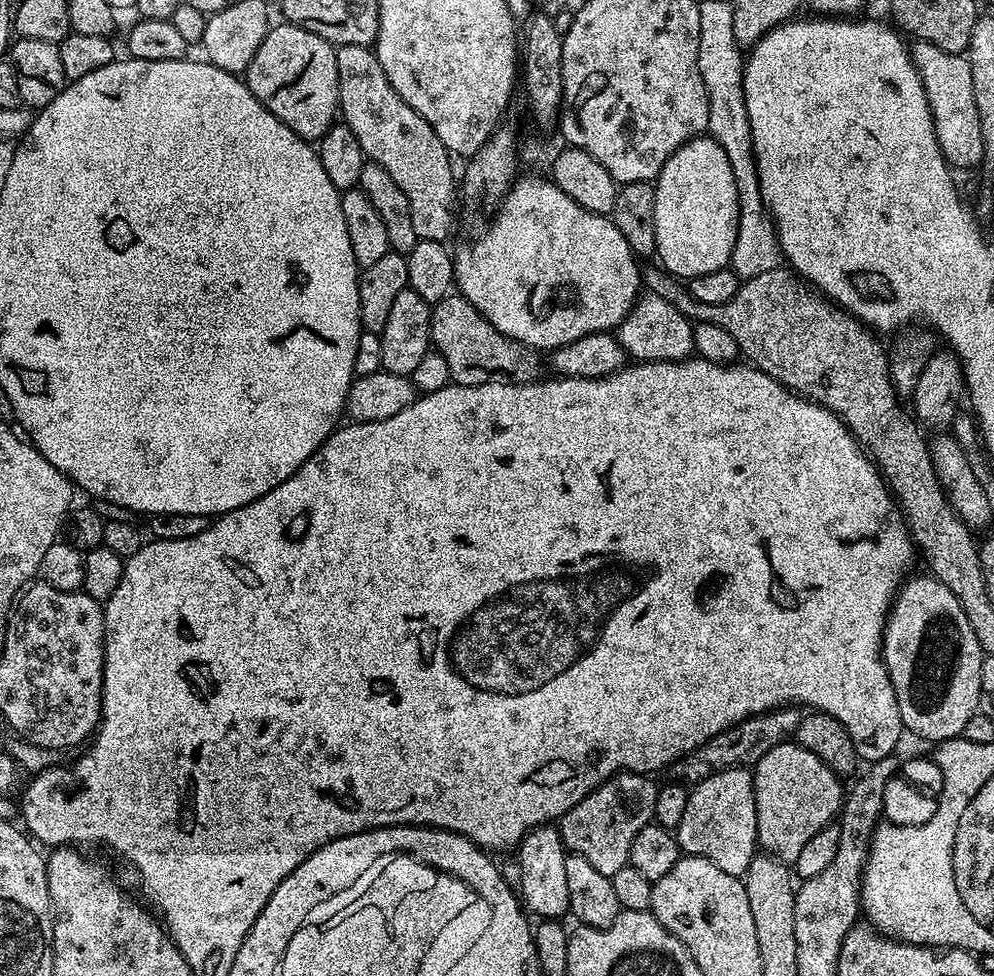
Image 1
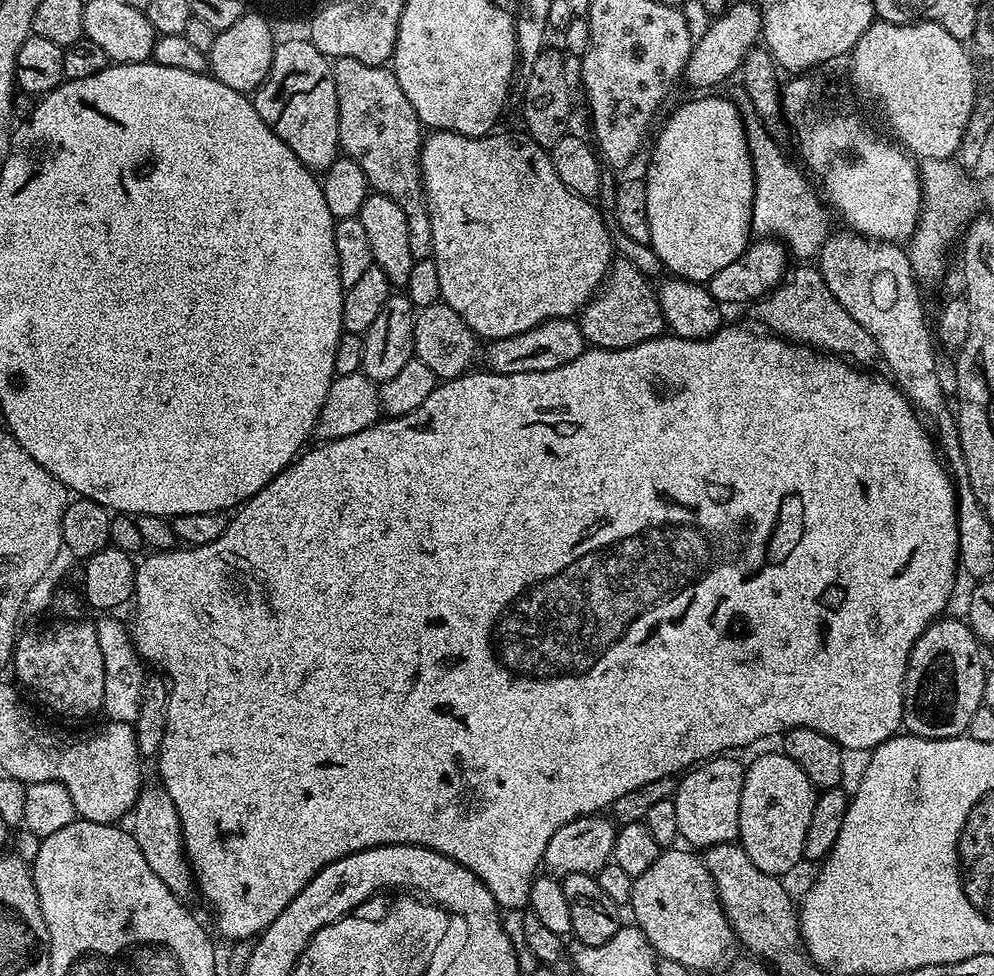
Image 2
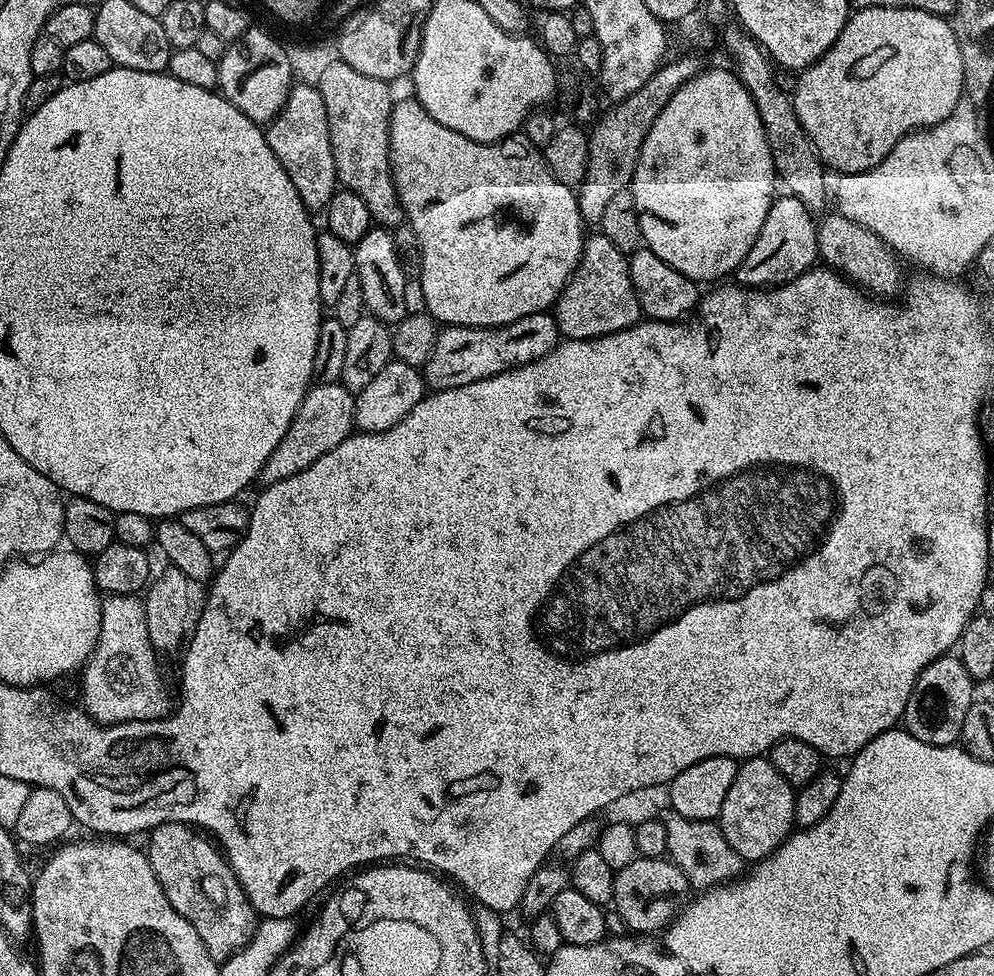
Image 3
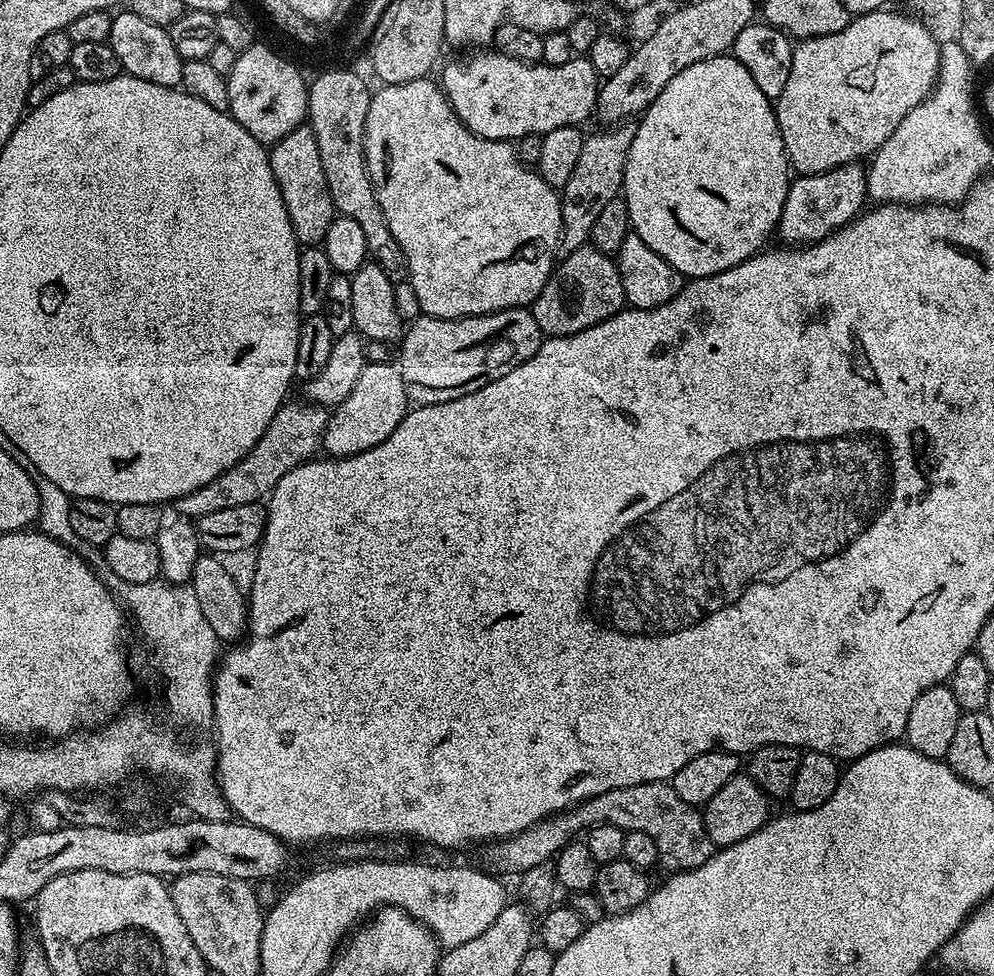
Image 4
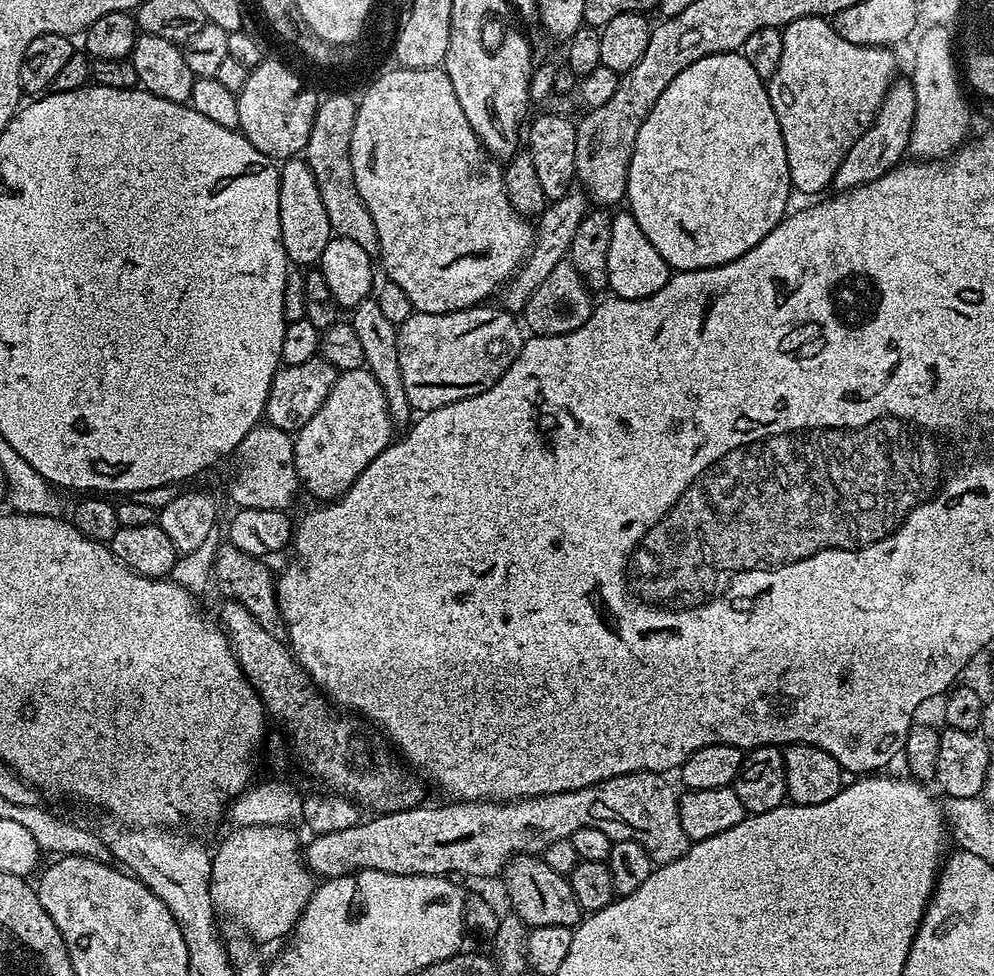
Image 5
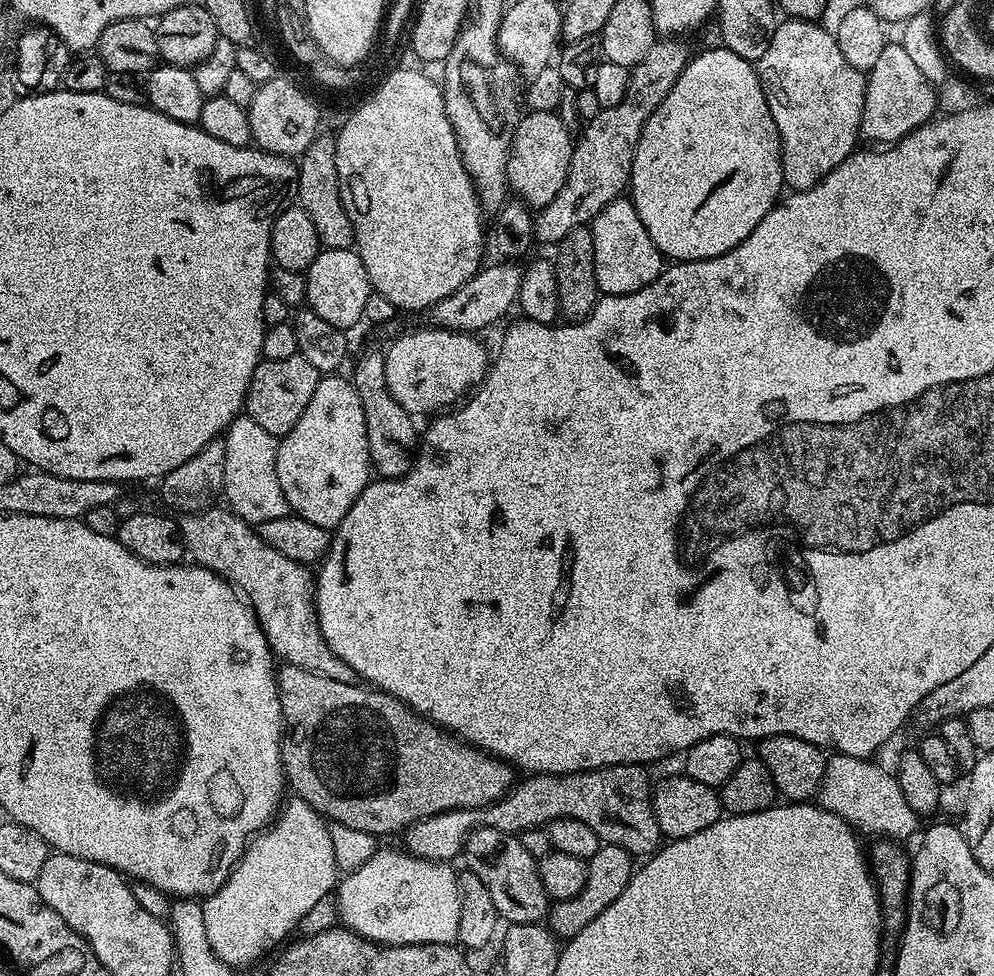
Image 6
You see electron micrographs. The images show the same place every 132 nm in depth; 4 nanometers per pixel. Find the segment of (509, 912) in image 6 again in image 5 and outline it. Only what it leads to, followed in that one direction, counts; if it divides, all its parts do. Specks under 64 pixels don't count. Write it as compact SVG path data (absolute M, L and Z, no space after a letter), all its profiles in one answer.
M518 855L508 861L502 873L508 880L506 888L513 913L522 918L524 924L533 928L536 926L566 926L574 928L583 917L584 911L574 898L573 888L567 877L558 874L547 866L539 855Z

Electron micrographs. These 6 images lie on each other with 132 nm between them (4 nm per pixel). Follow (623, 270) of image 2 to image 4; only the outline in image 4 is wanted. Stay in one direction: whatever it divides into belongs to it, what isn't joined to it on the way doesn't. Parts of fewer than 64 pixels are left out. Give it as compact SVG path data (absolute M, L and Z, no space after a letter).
M585 246L563 257L542 286L542 294L530 306L534 322L545 337L578 334L626 307L622 278L615 259L609 253Z

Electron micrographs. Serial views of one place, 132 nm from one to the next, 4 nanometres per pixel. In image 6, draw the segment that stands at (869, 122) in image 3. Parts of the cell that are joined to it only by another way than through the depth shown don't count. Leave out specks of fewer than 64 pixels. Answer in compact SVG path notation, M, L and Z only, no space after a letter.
M781 19L774 30L774 38L770 38L770 46L766 46L766 54L762 54L762 58L754 64L766 106L770 106L774 126L778 126L784 183L792 192L810 190L810 186L826 178L830 170L837 168L858 148L856 140L860 136L866 76L865 73L854 70L854 66L842 58L842 50L838 50L835 35L829 29L827 32L826 29L819 28L820 26L811 20Z

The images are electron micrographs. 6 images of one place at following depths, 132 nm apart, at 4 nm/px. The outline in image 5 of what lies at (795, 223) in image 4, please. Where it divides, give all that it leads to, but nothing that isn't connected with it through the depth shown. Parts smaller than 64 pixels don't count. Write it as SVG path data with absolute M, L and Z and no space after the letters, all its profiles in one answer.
M897 78L888 87L886 98L876 115L876 121L861 134L846 150L846 158L842 158L842 166L834 174L831 187L836 192L848 192L851 188L857 188L863 184L874 182L882 178L891 168L905 159L910 134L914 126L914 114L916 113L916 99L914 98L914 86L911 79Z

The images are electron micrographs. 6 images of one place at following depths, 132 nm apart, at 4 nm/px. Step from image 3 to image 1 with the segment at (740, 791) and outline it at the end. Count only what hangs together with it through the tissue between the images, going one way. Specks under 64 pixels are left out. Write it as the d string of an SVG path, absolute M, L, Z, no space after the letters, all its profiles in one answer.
M785 742L774 746L774 750L769 750L766 754L762 754L762 758L751 769L752 781L754 782L754 806L756 807L756 842L757 845L767 855L777 856L778 859L789 866L795 865L798 854L802 850L802 846L806 846L806 842L810 842L810 838L814 838L814 834L818 834L818 830L829 827L839 817L841 808L844 805L846 788L840 785L841 777L828 769L826 762L822 762L822 758L818 758L818 754L810 754L810 750L806 750L800 744L795 742Z

